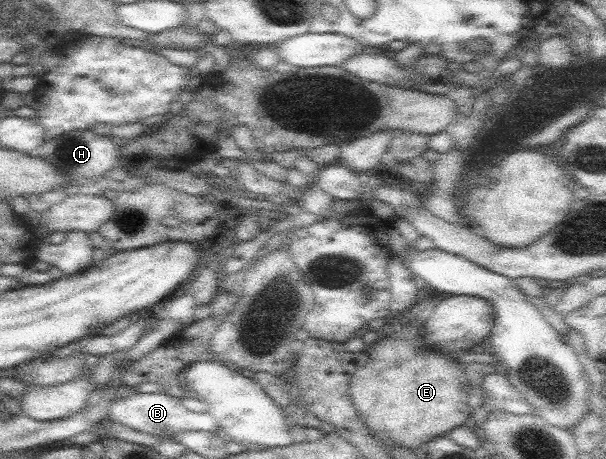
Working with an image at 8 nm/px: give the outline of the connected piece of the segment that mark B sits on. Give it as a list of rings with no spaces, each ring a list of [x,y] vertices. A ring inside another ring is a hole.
[[[166,391],[158,393],[134,393],[126,398],[116,398],[110,406],[107,419],[120,422],[134,430],[158,436],[158,438],[171,438],[182,432],[203,431],[216,433],[216,422],[210,414],[196,414],[184,408],[180,398],[170,396]]]

